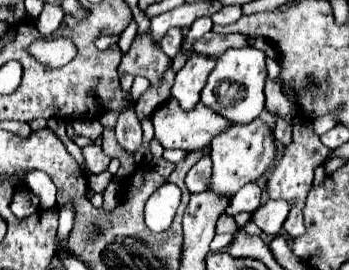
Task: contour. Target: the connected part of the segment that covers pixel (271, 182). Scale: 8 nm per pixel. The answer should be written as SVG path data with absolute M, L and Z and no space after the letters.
M300 122L300 124L294 124L294 140L288 148L284 148L274 164L274 168L270 170L270 176L268 176L268 182L266 182L266 192L268 192L268 198L282 198L286 202L290 202L290 214L282 226L284 234L296 238L300 234L304 234L304 222L302 222L302 208L304 208L304 202L306 202L306 194L308 194L308 188L312 186L312 180L314 180L314 168L324 164L328 158L328 148L322 146L320 138L314 134L312 130L312 122Z

